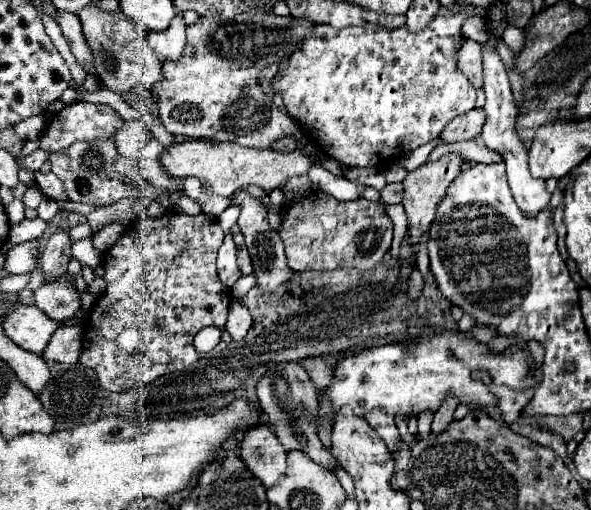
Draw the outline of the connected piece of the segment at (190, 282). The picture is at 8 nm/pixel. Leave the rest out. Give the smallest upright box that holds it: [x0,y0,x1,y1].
[79,212,231,392]

